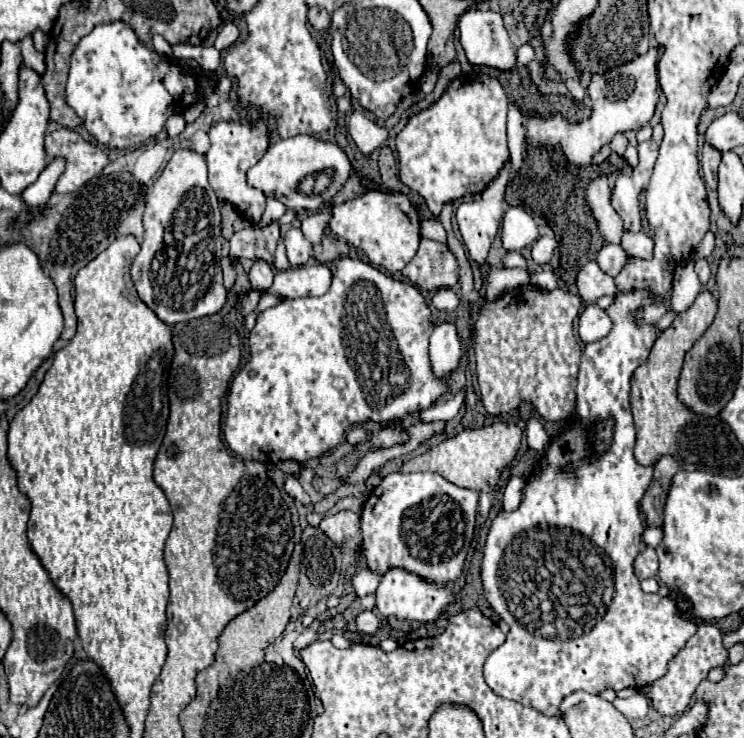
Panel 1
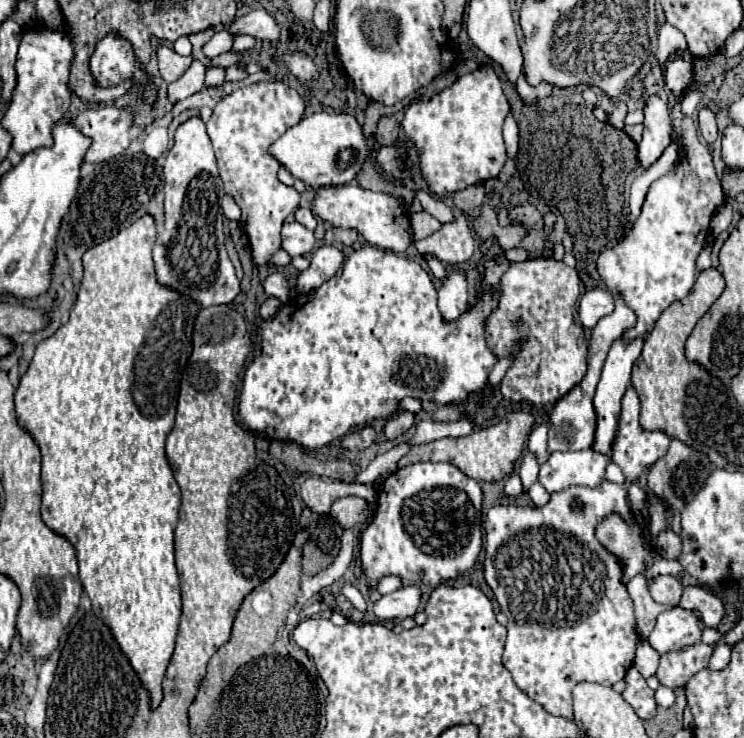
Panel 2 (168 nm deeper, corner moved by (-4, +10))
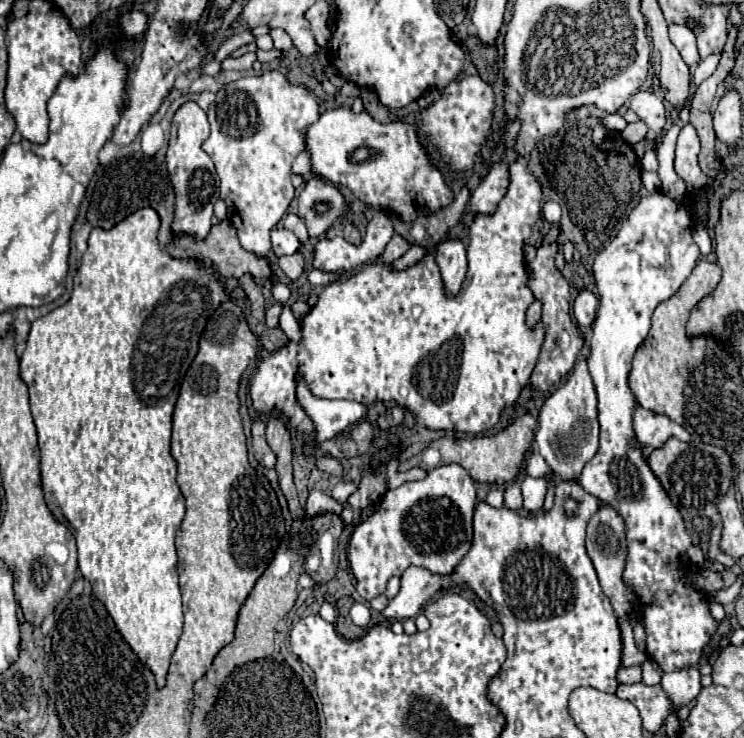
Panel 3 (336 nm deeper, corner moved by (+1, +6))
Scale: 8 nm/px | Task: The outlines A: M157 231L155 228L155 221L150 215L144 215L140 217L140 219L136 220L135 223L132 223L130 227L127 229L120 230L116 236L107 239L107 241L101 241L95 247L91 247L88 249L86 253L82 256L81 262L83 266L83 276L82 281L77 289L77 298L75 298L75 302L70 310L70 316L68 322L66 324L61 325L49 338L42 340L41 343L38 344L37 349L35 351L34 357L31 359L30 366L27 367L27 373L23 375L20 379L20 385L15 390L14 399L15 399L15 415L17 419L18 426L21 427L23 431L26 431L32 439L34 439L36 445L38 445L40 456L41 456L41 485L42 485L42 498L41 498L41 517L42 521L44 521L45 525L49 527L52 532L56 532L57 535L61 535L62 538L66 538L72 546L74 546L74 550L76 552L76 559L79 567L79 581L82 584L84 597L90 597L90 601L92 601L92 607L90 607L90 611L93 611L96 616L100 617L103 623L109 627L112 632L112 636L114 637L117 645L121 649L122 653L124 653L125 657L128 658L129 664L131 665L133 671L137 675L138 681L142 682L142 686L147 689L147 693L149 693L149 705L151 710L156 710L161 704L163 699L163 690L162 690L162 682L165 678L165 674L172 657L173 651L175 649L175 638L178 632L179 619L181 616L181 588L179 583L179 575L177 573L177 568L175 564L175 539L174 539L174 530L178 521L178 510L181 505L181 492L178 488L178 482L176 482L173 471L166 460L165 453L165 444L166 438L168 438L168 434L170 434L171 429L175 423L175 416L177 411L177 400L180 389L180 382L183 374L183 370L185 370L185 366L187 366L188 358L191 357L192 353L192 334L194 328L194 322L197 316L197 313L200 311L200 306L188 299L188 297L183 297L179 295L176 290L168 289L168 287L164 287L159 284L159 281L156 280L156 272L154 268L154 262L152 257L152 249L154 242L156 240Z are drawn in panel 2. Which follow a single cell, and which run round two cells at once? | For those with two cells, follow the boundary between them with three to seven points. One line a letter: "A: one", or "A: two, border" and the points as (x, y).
A: one

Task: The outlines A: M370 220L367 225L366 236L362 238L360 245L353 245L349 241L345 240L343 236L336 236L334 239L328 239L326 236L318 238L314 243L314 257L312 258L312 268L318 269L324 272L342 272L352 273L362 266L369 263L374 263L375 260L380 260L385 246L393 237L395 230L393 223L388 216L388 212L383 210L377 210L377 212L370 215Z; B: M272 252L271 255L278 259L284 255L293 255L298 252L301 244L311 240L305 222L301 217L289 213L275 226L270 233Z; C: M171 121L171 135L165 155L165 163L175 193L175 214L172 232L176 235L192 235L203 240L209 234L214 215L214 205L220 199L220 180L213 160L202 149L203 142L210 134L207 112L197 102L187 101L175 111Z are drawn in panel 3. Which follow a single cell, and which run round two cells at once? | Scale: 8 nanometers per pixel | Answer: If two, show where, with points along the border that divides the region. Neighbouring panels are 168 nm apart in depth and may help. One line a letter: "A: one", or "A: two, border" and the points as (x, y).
A: one
B: two, border (281, 225), (290, 230), (302, 243)
C: one

